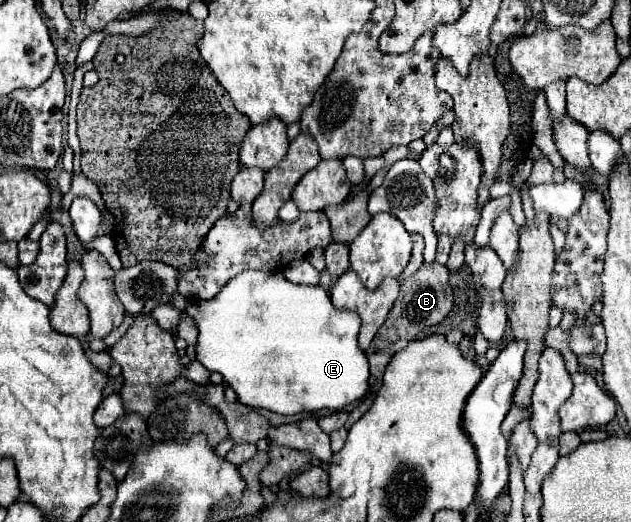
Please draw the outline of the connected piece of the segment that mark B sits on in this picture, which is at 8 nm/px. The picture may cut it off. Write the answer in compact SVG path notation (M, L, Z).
M437 262L423 264L411 278L403 280L395 306L391 308L385 324L379 328L369 350L365 352L371 366L371 376L375 378L383 376L391 356L403 350L411 340L417 340L425 328L439 324L449 314L451 308L453 308L453 290L449 286L449 270L443 264Z

